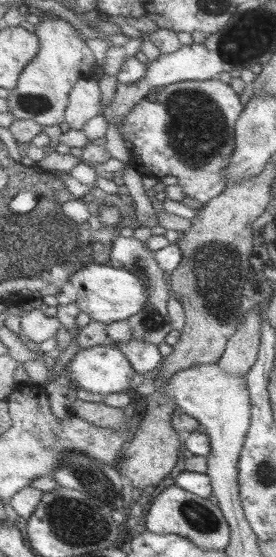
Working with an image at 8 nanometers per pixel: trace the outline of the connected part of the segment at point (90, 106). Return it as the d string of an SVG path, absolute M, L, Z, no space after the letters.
M92 78L81 79L70 91L63 123L68 124L70 129L82 129L90 118L102 110L101 91L97 81Z

